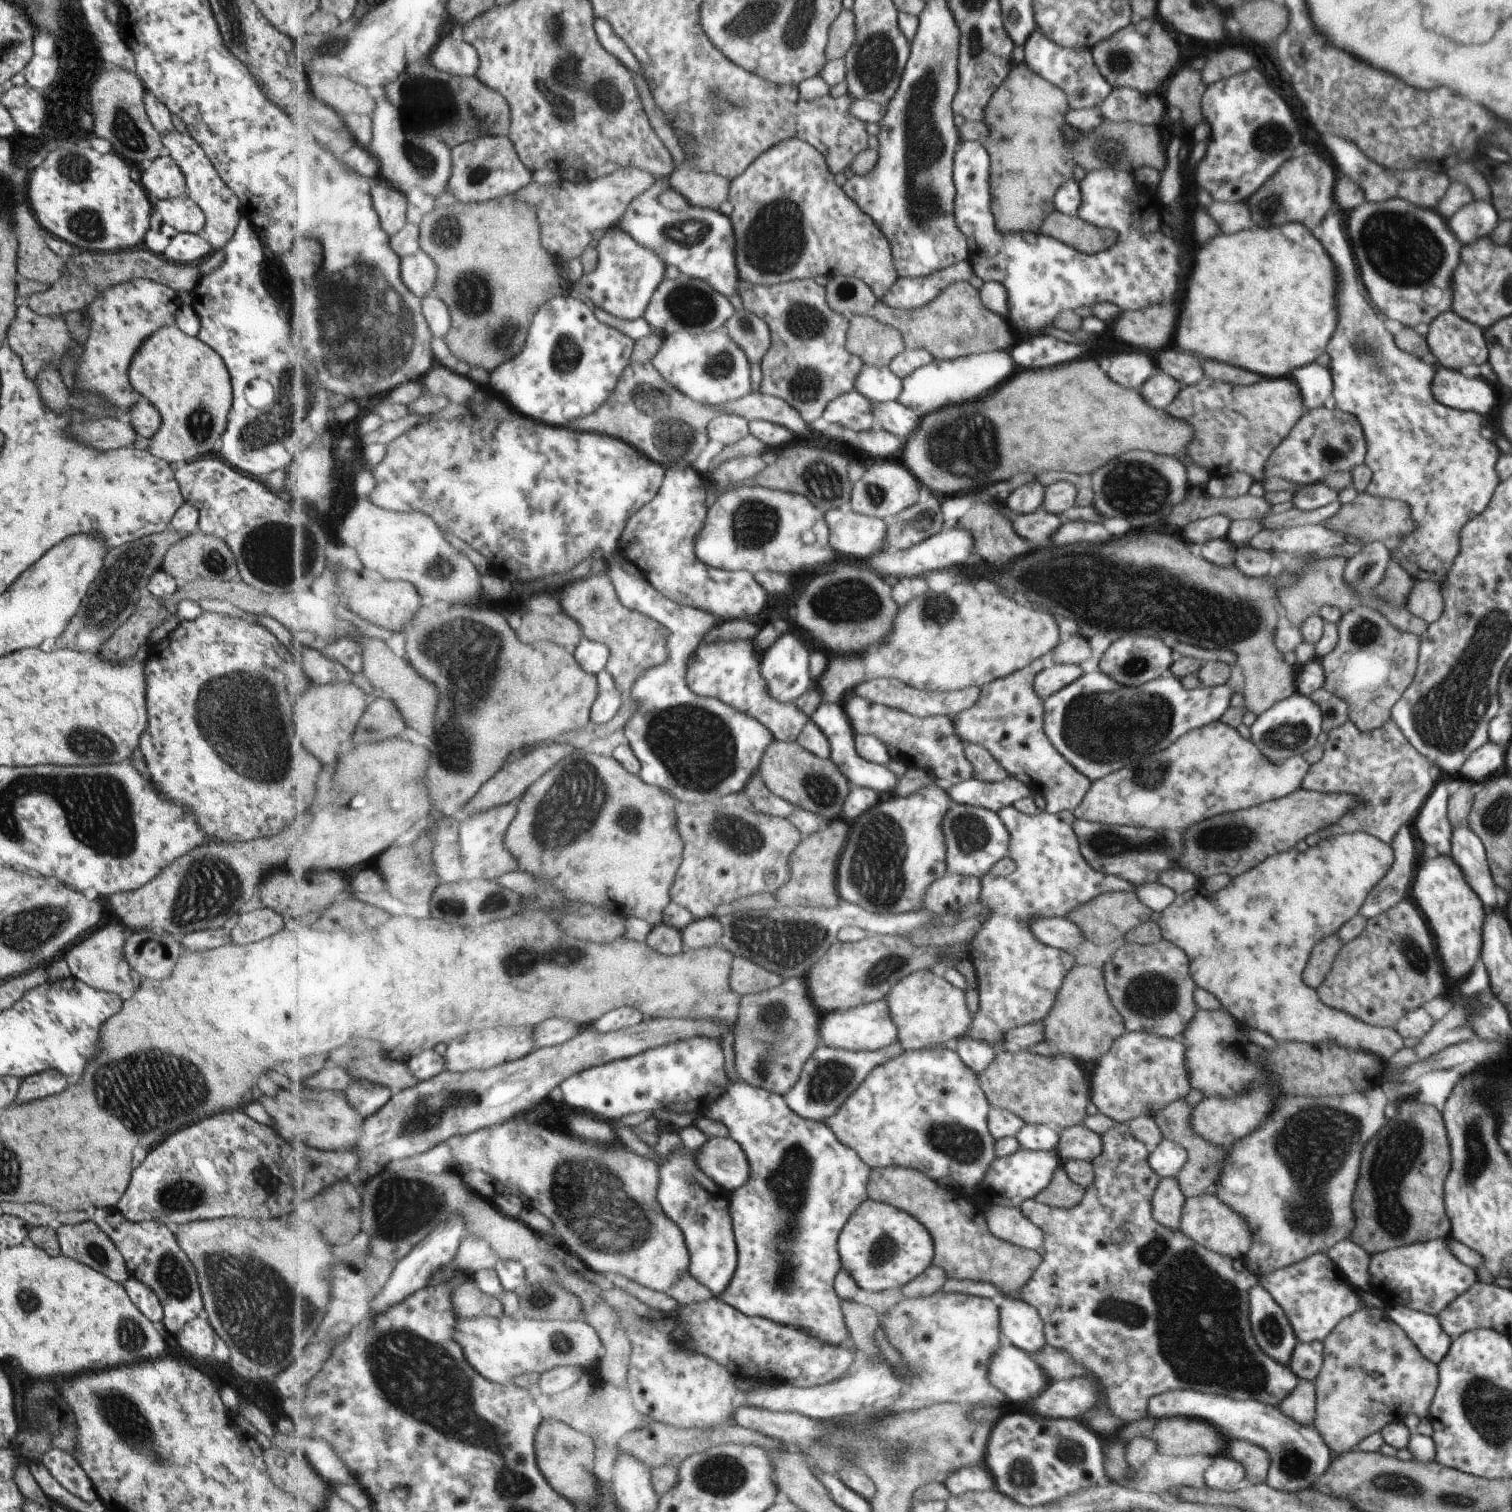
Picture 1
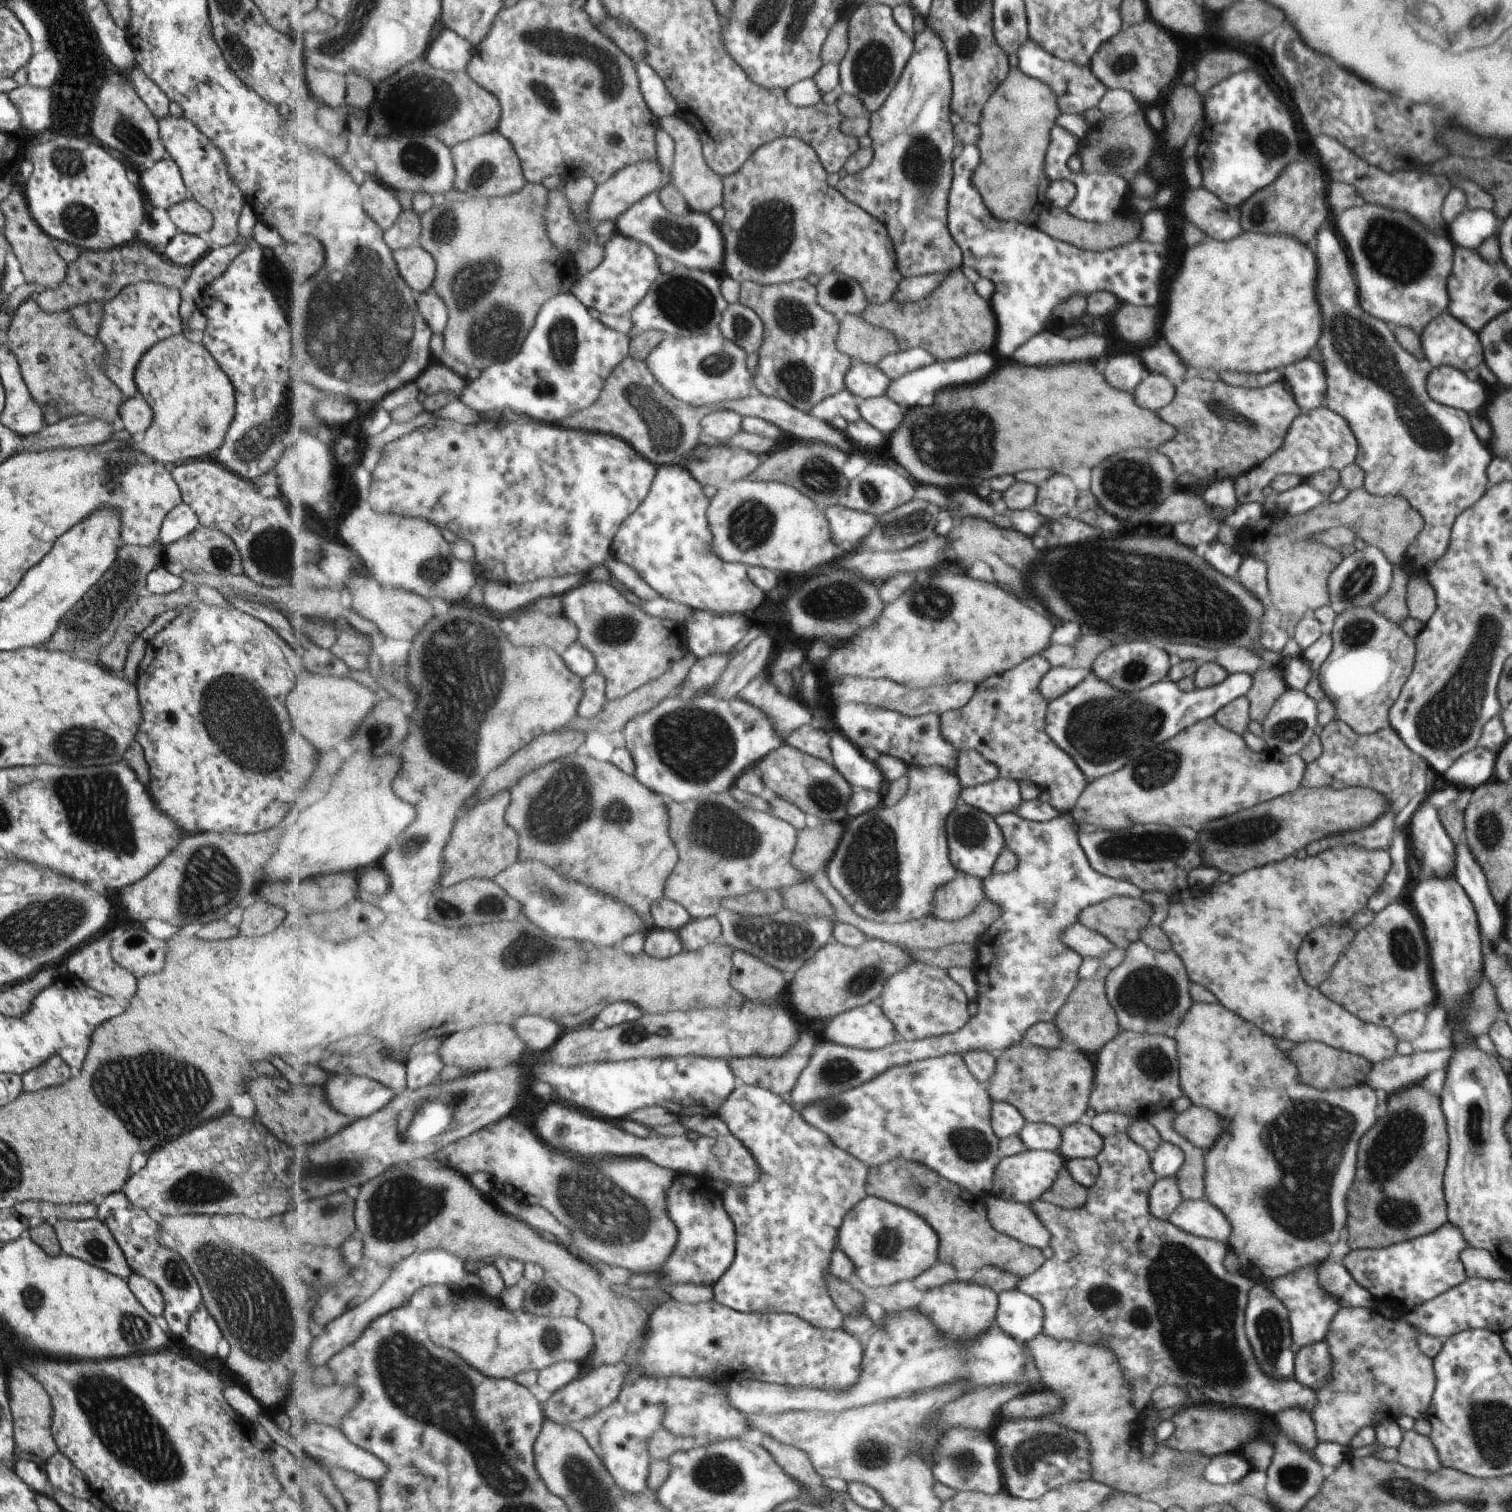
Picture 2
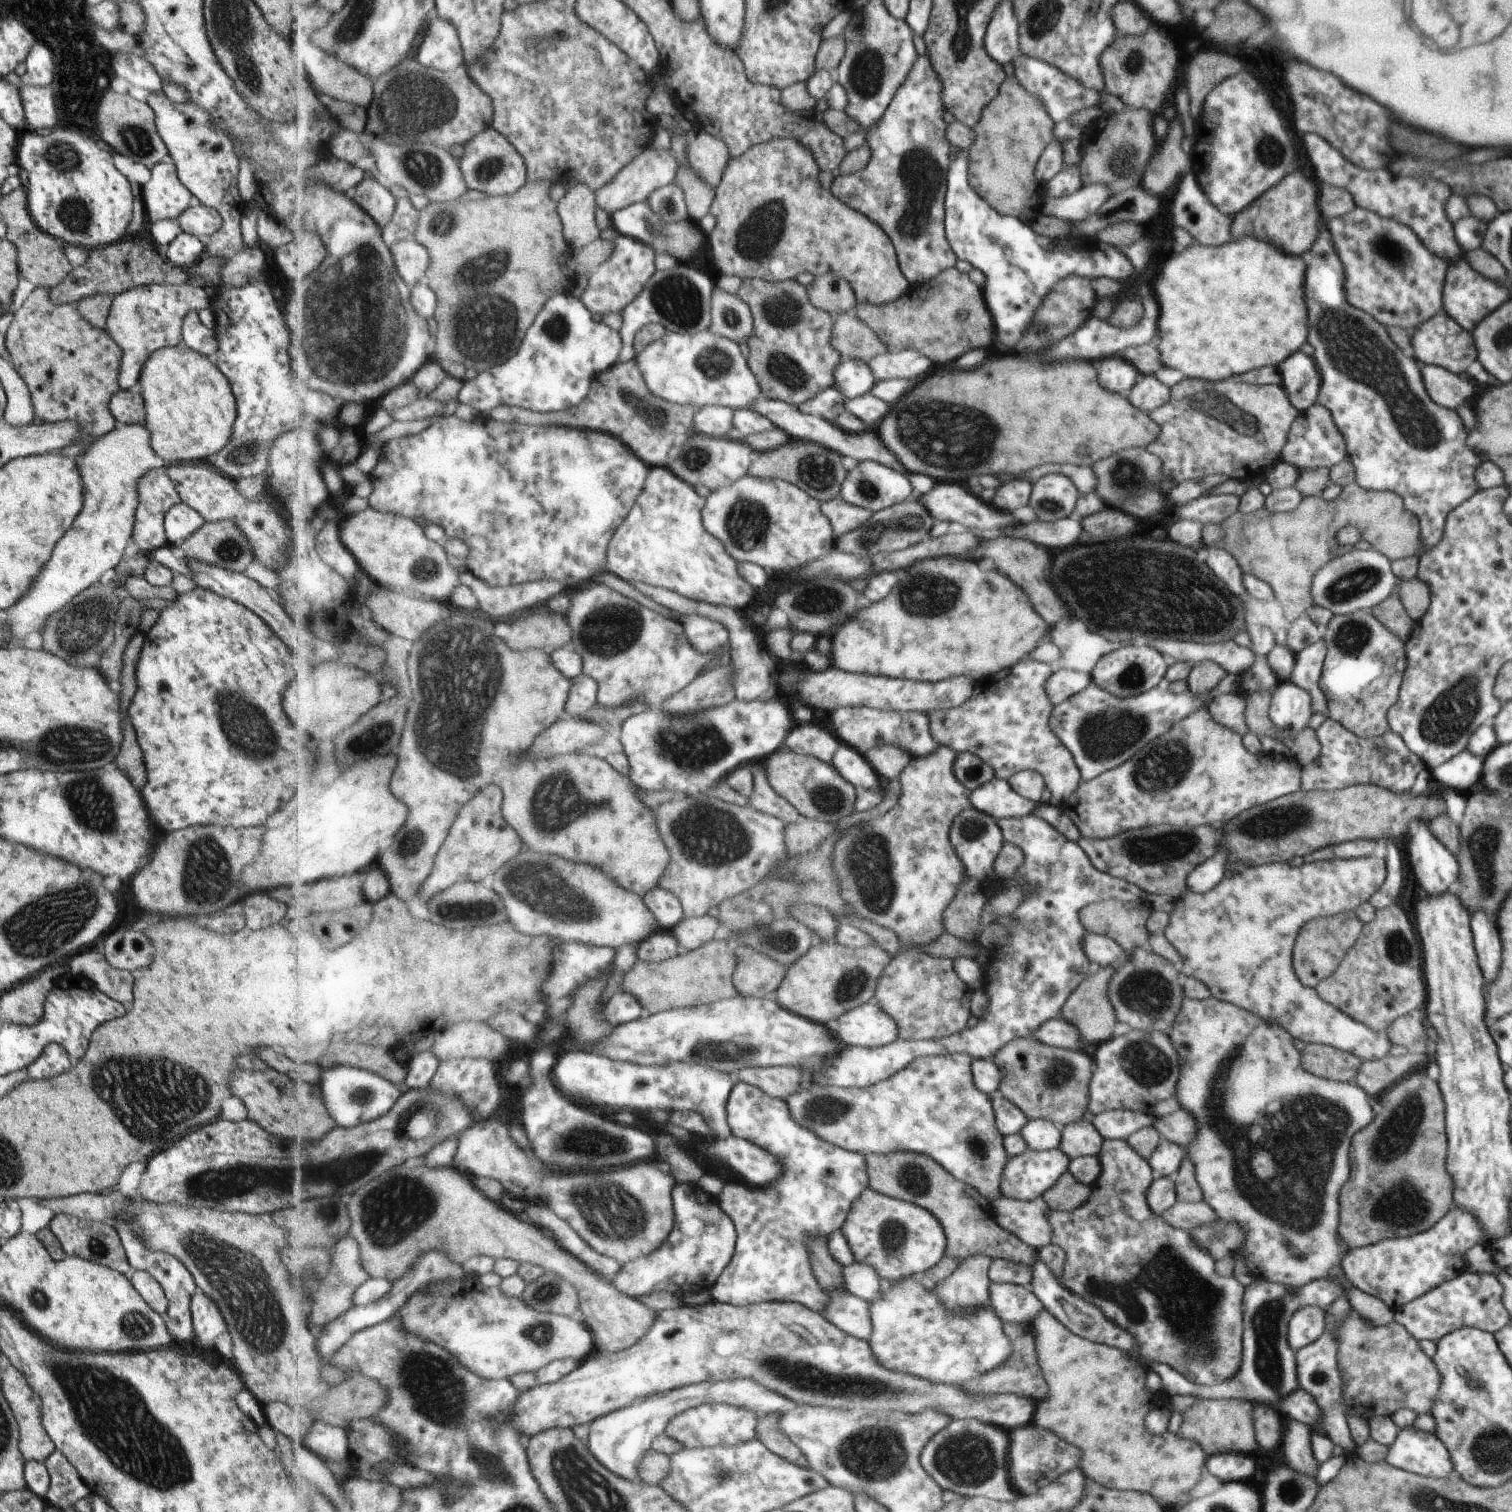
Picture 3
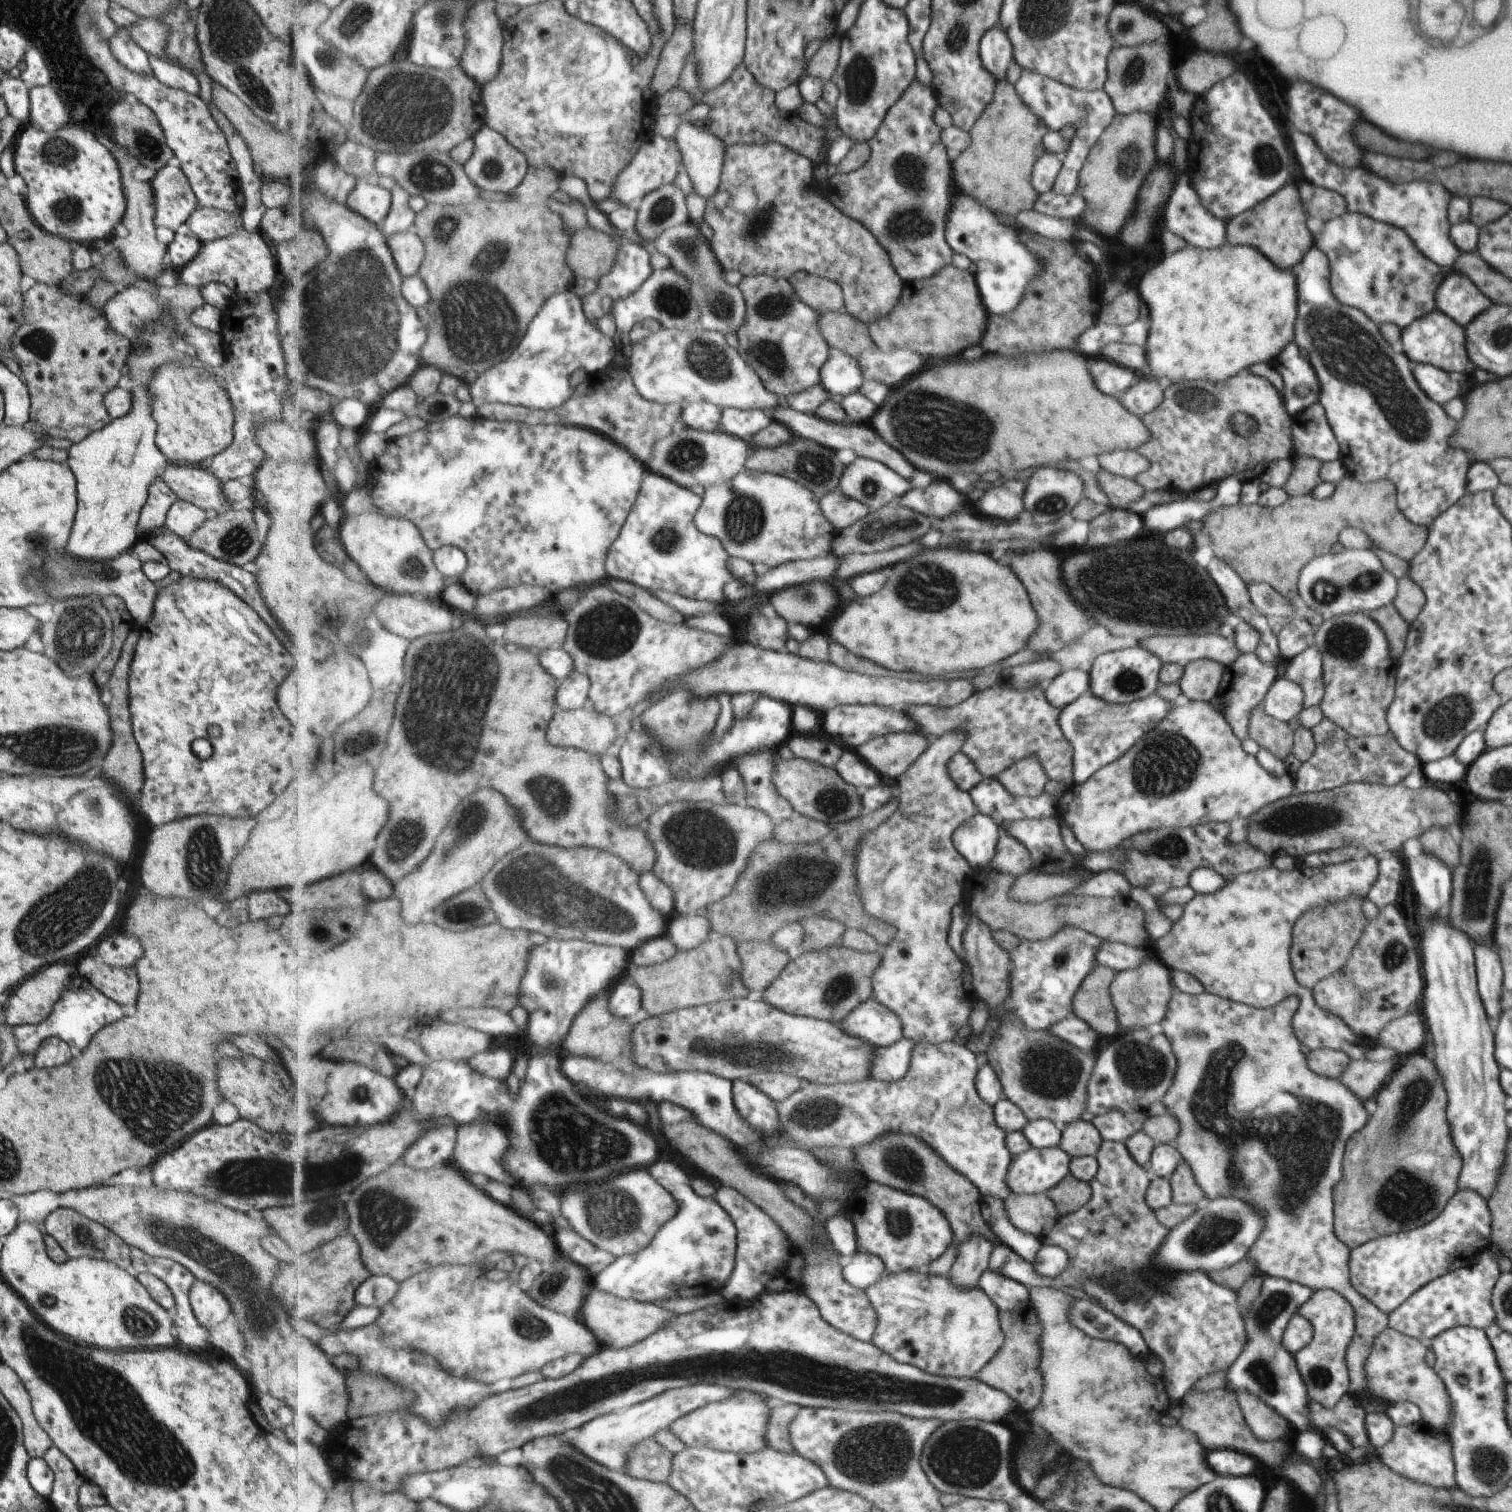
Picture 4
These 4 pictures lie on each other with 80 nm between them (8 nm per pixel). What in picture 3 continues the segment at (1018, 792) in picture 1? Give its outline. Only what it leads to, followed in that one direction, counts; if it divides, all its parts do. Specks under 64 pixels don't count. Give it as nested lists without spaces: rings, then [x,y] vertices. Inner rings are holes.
[[[995,778],[974,788],[968,797],[973,809],[987,814],[994,822],[1028,816],[1039,804],[1039,801],[1027,800],[1015,792],[1006,780]]]

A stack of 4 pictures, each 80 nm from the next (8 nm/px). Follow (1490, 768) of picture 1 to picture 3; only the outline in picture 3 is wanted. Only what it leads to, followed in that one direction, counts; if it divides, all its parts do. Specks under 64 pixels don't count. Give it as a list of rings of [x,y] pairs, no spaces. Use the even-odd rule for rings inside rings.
[[[1463,750],[1457,755],[1453,755],[1447,762],[1430,769],[1430,774],[1439,784],[1458,792],[1465,792],[1478,782],[1482,760],[1481,757],[1473,756]]]

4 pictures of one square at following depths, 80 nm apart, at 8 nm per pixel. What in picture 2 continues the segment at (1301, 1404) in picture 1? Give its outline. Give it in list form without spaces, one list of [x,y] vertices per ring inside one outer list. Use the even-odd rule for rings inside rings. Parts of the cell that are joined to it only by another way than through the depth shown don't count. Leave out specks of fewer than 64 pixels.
[[[1287,1408],[1287,1410],[1281,1410],[1273,1418],[1281,1426],[1281,1430],[1303,1450],[1311,1452],[1315,1449],[1317,1442],[1310,1412],[1303,1412],[1299,1408]]]

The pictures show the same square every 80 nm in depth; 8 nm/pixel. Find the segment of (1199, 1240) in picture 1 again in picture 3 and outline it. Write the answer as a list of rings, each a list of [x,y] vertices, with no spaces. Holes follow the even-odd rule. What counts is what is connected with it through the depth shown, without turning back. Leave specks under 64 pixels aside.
[[[1203,1200],[1200,1202],[1176,1201],[1168,1211],[1161,1214],[1161,1218],[1167,1221],[1169,1226],[1185,1231],[1201,1228],[1203,1224],[1215,1224],[1218,1219],[1216,1212]]]

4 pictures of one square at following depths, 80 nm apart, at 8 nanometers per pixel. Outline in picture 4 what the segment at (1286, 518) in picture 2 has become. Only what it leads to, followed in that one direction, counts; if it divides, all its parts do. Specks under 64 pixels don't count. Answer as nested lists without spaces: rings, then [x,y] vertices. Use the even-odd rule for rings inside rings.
[[[1345,474],[1333,486],[1329,497],[1313,499],[1309,494],[1289,497],[1276,508],[1256,503],[1247,505],[1241,501],[1231,507],[1223,505],[1203,517],[1201,530],[1192,536],[1191,548],[1197,548],[1197,560],[1219,558],[1239,574],[1241,582],[1251,584],[1263,580],[1292,603],[1297,599],[1296,578],[1300,570],[1309,560],[1328,553],[1346,527],[1367,533],[1379,550],[1407,562],[1423,550],[1427,542],[1425,527],[1409,521],[1397,509],[1396,492],[1391,482],[1357,481]]]

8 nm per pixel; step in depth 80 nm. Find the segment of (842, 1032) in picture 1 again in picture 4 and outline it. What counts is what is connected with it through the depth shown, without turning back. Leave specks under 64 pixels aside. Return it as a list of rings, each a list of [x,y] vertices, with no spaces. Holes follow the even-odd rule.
[[[874,998],[857,1006],[840,1026],[848,1034],[864,1039],[877,1048],[894,1046],[905,1038],[900,1017]]]

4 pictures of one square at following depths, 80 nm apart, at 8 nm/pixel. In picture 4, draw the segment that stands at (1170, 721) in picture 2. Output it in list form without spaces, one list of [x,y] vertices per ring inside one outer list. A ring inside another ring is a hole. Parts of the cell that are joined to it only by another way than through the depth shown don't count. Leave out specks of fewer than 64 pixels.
[[[1087,690],[1072,704],[1060,710],[1058,724],[1067,740],[1073,740],[1072,782],[1079,785],[1090,779],[1098,770],[1120,759],[1137,740],[1168,715],[1167,704],[1155,693],[1125,705],[1108,704]]]

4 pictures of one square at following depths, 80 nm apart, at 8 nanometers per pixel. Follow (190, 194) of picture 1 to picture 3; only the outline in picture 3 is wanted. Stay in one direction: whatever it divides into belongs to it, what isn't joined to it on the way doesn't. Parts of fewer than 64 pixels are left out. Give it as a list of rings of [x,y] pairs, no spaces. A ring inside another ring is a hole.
[[[147,94],[145,100],[147,100],[146,104],[154,113],[154,124],[157,135],[161,138],[169,157],[173,160],[177,180],[187,188],[194,201],[203,206],[213,208],[219,215],[219,218],[221,218],[219,230],[209,236],[209,246],[204,249],[203,253],[203,255],[206,254],[207,256],[214,255],[224,258],[221,265],[220,281],[217,281],[217,284],[224,284],[227,287],[239,287],[245,285],[249,280],[257,279],[264,282],[263,270],[265,270],[265,257],[263,252],[259,249],[258,244],[255,244],[252,248],[248,248],[243,245],[241,240],[240,220],[245,202],[237,194],[238,163],[235,154],[233,154],[233,147],[231,146],[231,142],[229,142],[229,138],[219,128],[213,128],[209,124],[209,118],[207,118],[209,114],[201,112],[199,108],[195,108],[193,104],[189,104],[189,100],[185,100],[185,102],[169,102],[167,97],[165,95],[161,96],[161,94]]]

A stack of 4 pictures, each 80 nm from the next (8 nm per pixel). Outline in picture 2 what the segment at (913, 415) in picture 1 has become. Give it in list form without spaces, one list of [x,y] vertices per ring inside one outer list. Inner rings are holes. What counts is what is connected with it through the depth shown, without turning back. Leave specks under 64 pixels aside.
[[[886,395],[881,398],[861,399],[859,403],[859,414],[865,418],[866,422],[874,428],[879,428],[887,436],[891,436],[901,428],[907,411]]]

